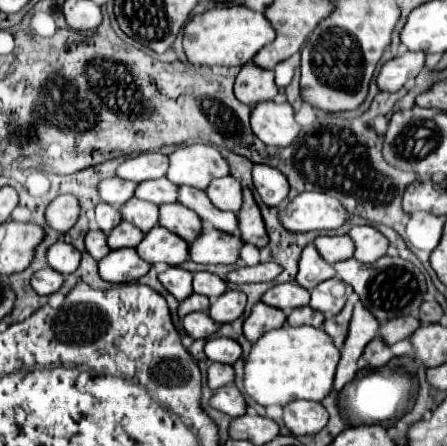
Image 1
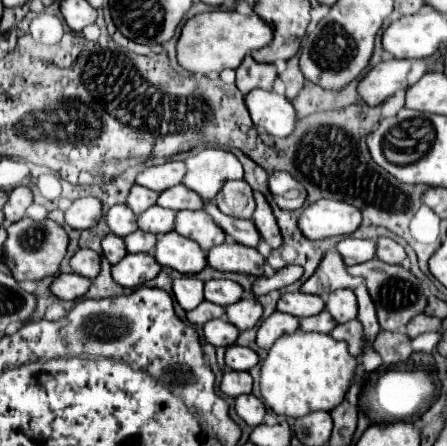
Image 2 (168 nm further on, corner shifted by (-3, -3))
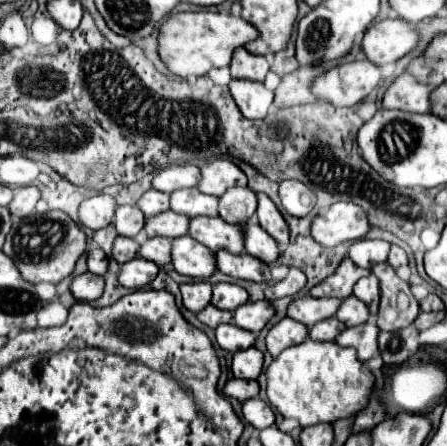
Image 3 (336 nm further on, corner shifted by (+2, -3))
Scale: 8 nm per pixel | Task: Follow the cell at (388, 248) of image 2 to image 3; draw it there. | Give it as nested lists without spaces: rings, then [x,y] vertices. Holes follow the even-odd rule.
[[[391,246],[389,256],[387,256],[387,264],[391,264],[393,268],[399,268],[401,264],[407,264],[407,254],[399,246]]]

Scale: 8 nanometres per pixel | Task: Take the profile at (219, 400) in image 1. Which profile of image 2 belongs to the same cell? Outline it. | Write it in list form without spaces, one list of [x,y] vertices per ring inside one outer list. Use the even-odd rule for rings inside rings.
[[[242,394],[236,398],[236,412],[246,424],[260,426],[260,424],[264,424],[266,406],[254,394]]]

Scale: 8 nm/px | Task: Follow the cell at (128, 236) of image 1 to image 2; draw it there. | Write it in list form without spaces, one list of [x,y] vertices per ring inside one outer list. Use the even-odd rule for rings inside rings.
[[[136,230],[130,236],[126,236],[124,240],[126,240],[126,246],[128,246],[128,252],[146,252],[146,254],[150,254],[156,246],[156,236],[150,234],[150,232],[144,232],[144,230]]]

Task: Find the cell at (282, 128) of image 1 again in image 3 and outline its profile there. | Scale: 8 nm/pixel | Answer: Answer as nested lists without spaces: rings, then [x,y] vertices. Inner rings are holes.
[[[231,80],[229,84],[231,96],[237,102],[243,116],[249,120],[261,120],[269,114],[273,106],[275,94],[267,90],[261,82],[245,82],[245,80]]]

